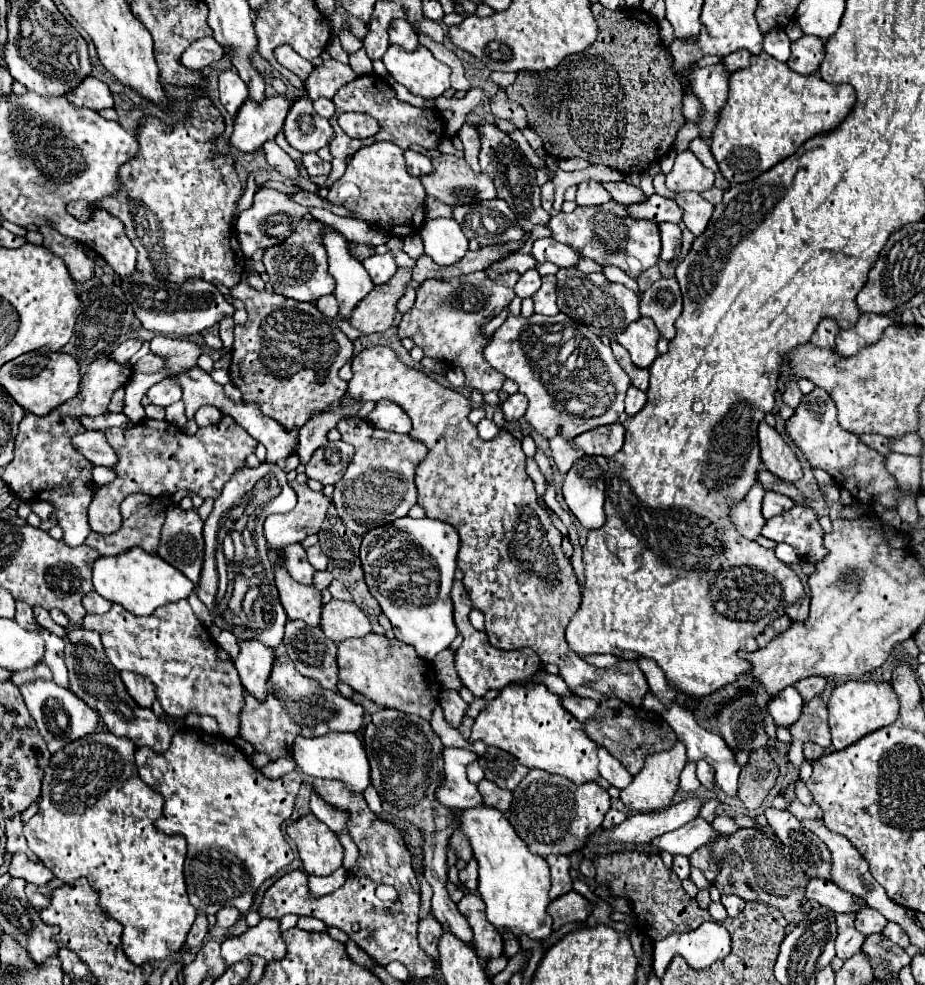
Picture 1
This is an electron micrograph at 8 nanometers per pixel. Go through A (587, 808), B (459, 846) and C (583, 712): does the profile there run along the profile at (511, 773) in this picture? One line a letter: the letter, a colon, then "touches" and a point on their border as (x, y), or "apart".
A: touches (521, 780)
B: apart
C: apart

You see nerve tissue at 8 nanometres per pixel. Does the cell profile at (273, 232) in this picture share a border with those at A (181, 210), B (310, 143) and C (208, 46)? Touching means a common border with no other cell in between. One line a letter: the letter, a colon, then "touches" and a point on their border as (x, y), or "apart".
A: touches (238, 241)
B: apart
C: apart

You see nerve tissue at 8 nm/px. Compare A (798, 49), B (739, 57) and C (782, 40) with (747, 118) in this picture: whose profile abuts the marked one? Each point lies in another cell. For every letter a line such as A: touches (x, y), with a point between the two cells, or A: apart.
A: touches (799, 73)
B: touches (744, 67)
C: touches (773, 57)

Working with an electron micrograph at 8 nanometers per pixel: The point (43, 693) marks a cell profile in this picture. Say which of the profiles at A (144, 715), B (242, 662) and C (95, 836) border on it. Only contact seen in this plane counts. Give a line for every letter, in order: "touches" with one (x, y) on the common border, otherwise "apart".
A: touches (84, 702)
B: apart
C: touches (73, 740)

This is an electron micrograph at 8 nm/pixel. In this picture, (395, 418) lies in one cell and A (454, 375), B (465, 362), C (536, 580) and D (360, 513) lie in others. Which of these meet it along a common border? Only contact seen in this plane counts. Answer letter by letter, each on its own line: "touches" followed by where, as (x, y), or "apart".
A: apart
B: apart
C: touches (399, 407)
D: touches (385, 429)

